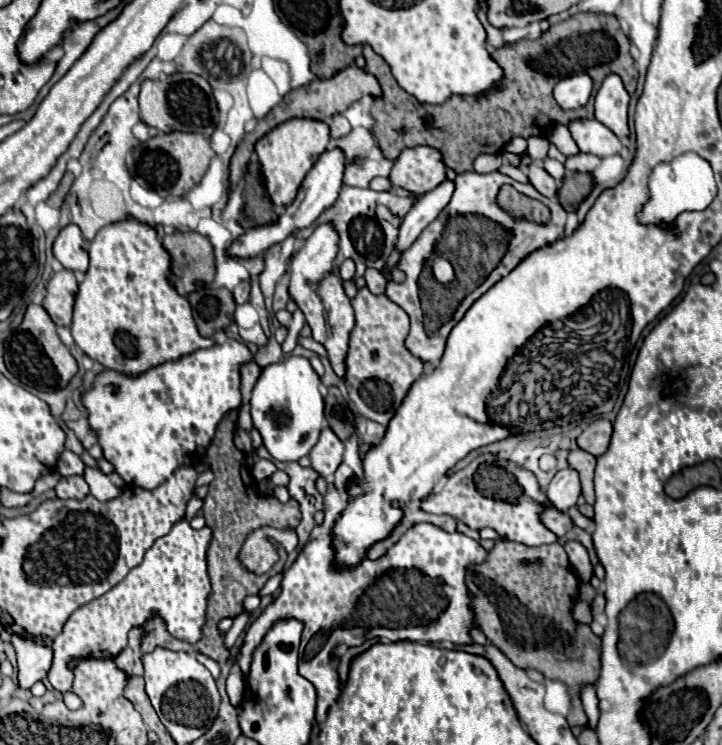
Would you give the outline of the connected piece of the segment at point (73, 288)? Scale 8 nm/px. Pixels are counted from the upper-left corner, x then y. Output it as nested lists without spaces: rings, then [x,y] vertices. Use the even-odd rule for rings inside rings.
[[[72,270],[54,272],[46,286],[46,298],[42,306],[50,314],[56,326],[70,326],[72,324],[72,308],[74,296],[78,292],[78,282]]]

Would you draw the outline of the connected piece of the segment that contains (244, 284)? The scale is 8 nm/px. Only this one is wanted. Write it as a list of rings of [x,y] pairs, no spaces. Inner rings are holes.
[[[242,280],[236,288],[234,288],[234,300],[238,302],[238,304],[244,304],[246,300],[248,300],[248,296],[250,296],[250,282],[248,280]]]

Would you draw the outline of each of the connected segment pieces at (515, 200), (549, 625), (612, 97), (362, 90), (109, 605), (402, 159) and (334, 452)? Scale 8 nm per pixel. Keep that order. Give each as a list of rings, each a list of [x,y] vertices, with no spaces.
[[[500,188],[496,202],[516,220],[524,218],[536,224],[546,224],[550,220],[550,210],[542,202],[522,196],[522,192],[518,192],[516,188]]]
[[[496,540],[488,550],[488,560],[468,568],[466,584],[472,596],[472,612],[476,612],[476,626],[486,634],[486,638],[518,668],[536,670],[544,678],[564,682],[572,700],[572,712],[566,720],[570,726],[586,726],[580,688],[598,680],[602,646],[590,626],[578,624],[572,616],[580,582],[574,572],[570,578],[570,562],[562,544],[524,546],[508,540]]]
[[[610,74],[596,92],[596,120],[608,126],[618,138],[628,136],[628,102],[630,94],[616,74]]]
[[[348,66],[348,68],[340,70],[340,72],[336,72],[332,78],[314,78],[306,86],[290,90],[276,108],[272,108],[264,118],[260,118],[256,122],[256,128],[250,134],[246,134],[242,144],[236,148],[236,152],[234,152],[232,160],[230,160],[230,192],[236,190],[242,174],[244,174],[246,162],[248,162],[252,150],[254,150],[256,140],[262,138],[266,132],[270,132],[272,128],[276,128],[278,124],[282,124],[282,122],[286,122],[290,118],[312,118],[312,120],[326,122],[332,114],[344,112],[352,102],[360,100],[364,94],[380,96],[380,84],[378,84],[378,80],[372,74],[368,74],[368,72],[364,72],[364,70],[356,68],[356,66]]]
[[[186,520],[176,522],[166,536],[152,544],[144,554],[142,564],[132,568],[120,584],[78,608],[68,618],[64,634],[60,636],[62,640],[66,638],[66,652],[72,654],[72,658],[104,658],[104,652],[108,656],[116,656],[126,646],[128,630],[144,624],[152,616],[152,610],[160,612],[174,638],[188,642],[200,640],[206,598],[210,594],[210,580],[206,574],[206,550],[210,538],[210,528],[194,530]]]
[[[406,148],[394,162],[390,182],[422,196],[446,180],[446,166],[436,148]]]
[[[324,428],[318,444],[310,452],[310,462],[312,462],[310,466],[320,476],[330,478],[334,474],[334,470],[340,466],[342,454],[344,454],[344,444],[340,442],[340,438],[330,428]]]

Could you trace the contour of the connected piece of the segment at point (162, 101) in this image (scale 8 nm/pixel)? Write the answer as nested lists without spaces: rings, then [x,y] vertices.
[[[172,74],[164,80],[144,80],[140,86],[140,118],[148,126],[160,130],[160,132],[198,132],[204,136],[210,136],[216,128],[216,102],[212,98],[210,84],[196,74]]]

